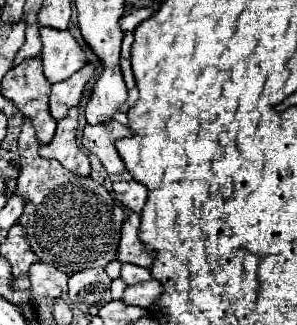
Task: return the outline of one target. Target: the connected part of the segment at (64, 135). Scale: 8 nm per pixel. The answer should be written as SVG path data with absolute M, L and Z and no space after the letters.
M75 107L69 109L67 117L57 123L53 141L49 145L41 145L39 155L43 159L57 159L65 169L69 169L75 175L89 177L89 173L91 173L89 157L83 151L79 151L77 141L75 141L77 115L79 115L79 111Z

